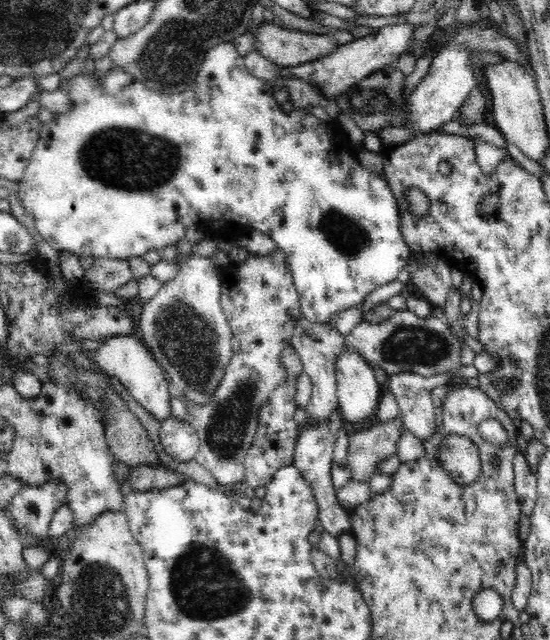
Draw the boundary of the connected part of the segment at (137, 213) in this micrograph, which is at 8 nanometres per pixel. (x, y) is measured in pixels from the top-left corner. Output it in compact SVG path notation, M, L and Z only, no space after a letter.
M221 43L206 51L196 80L181 93L161 93L148 89L137 78L113 67L100 81L101 83L97 82L95 72L86 71L69 78L66 94L70 99L70 108L63 113L57 112L54 115L57 118L50 119L41 126L40 139L37 140L19 185L19 197L23 201L23 207L35 217L36 229L53 249L69 251L78 256L89 255L95 260L128 260L142 257L149 250L176 246L181 239L185 239L185 229L191 225L201 225L215 219L249 225L251 229L272 237L281 251L285 252L295 287L299 292L304 317L313 323L324 324L329 323L333 315L339 315L341 311L362 303L371 291L385 283L391 283L409 263L413 252L401 233L397 198L390 192L385 174L382 172L373 175L373 171L365 170L365 167L361 166L356 156L356 145L350 141L340 123L318 119L306 108L296 108L294 113L283 112L281 104L273 98L278 88L276 84L249 73L244 64L244 57L239 55L232 43Z

